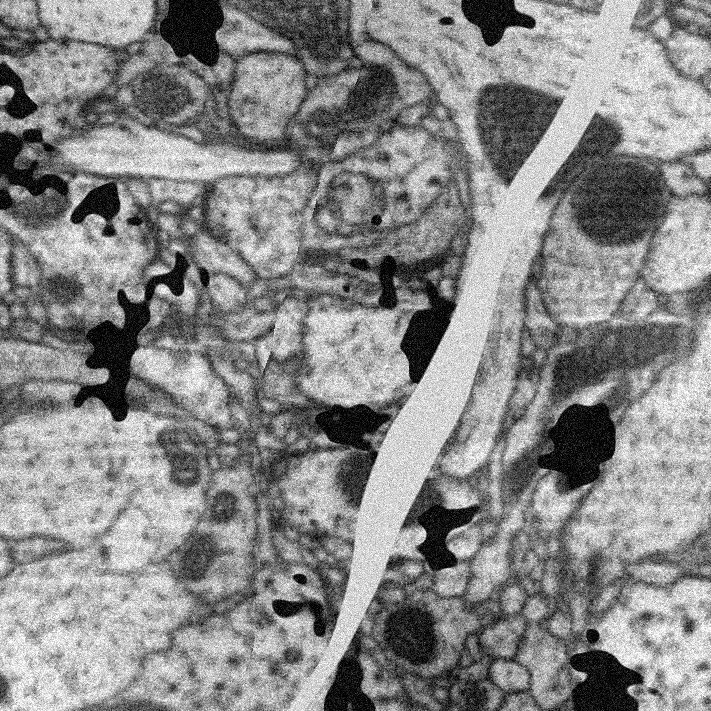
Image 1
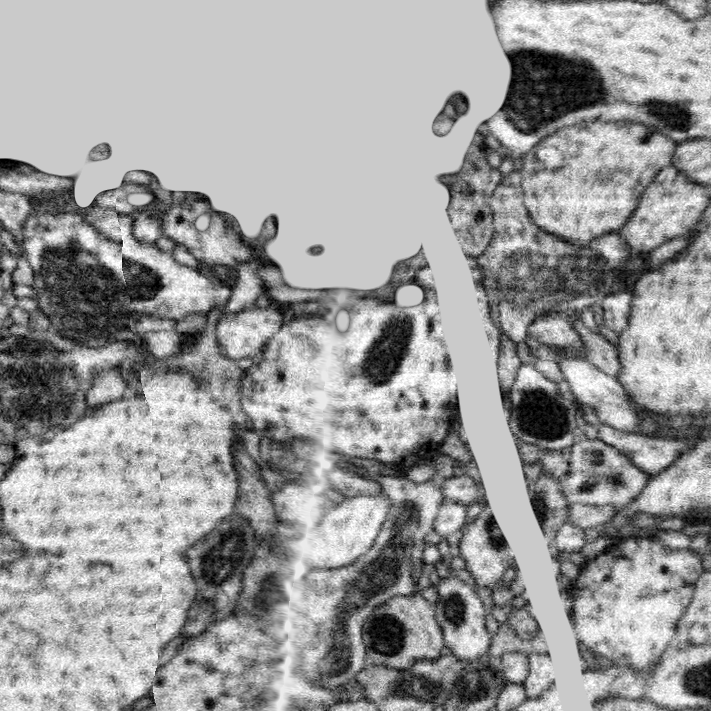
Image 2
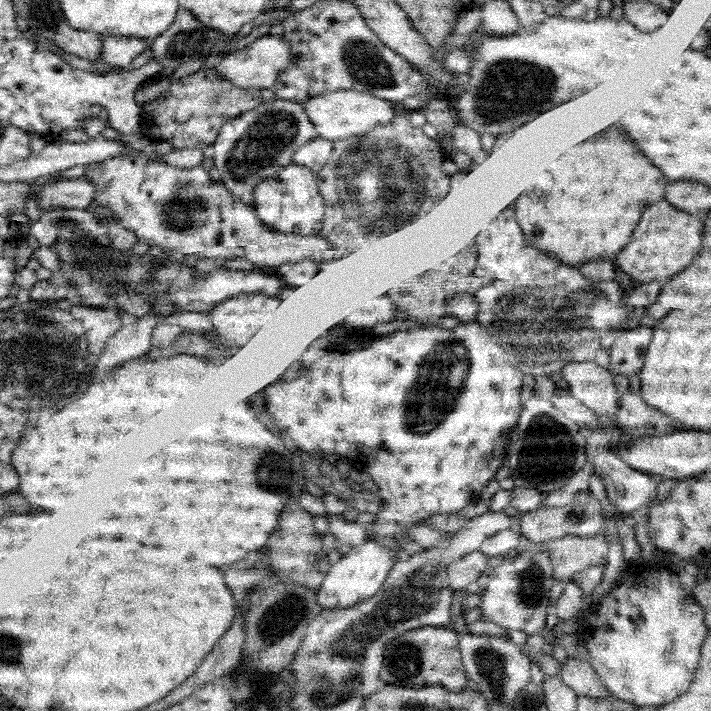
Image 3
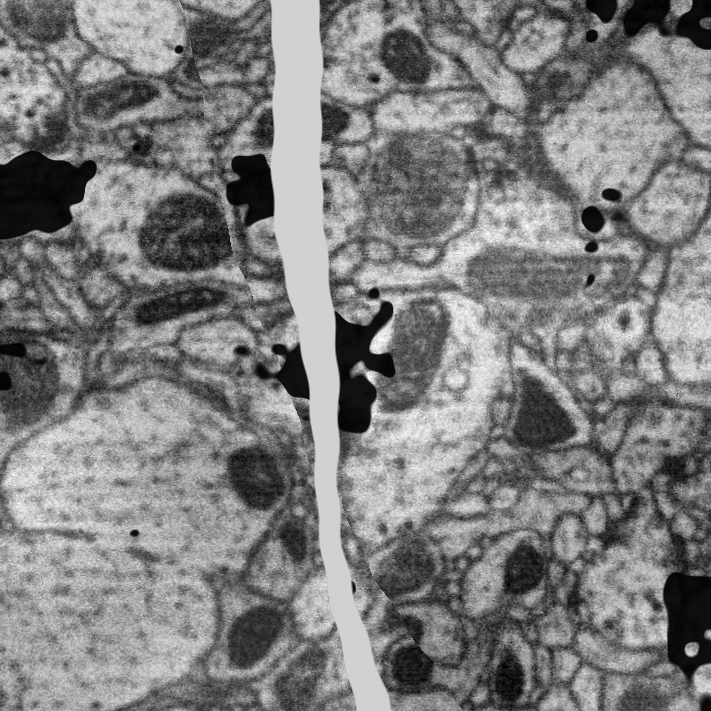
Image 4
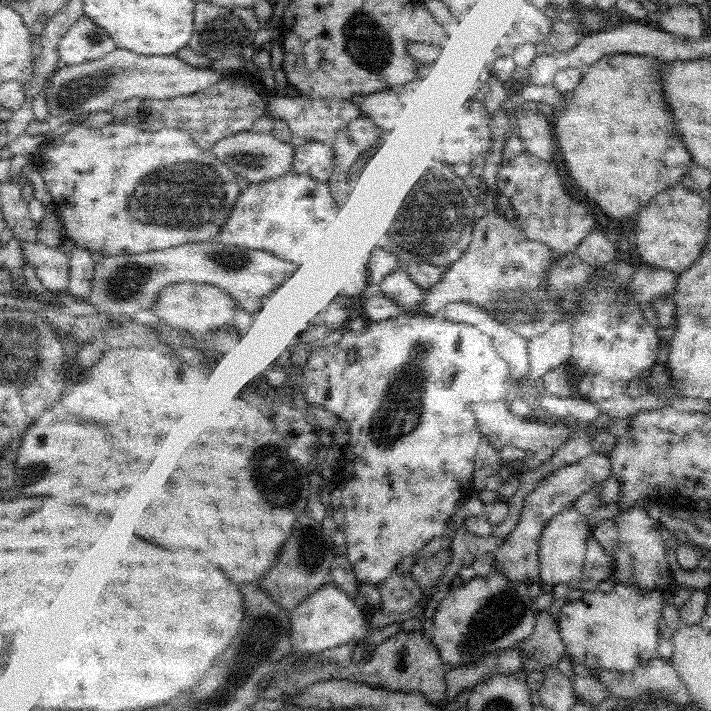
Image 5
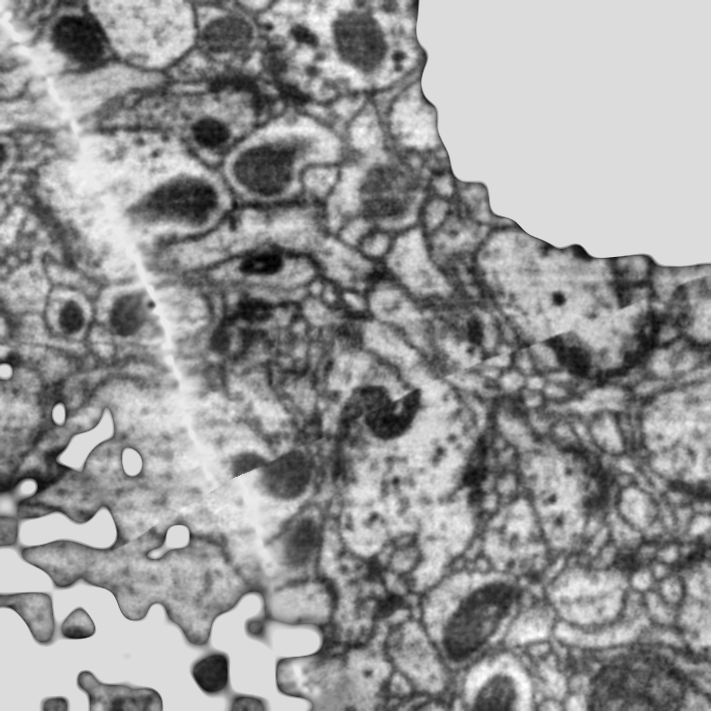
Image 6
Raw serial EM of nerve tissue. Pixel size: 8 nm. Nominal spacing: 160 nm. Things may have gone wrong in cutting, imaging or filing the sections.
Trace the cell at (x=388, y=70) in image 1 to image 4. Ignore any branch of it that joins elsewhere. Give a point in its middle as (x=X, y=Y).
(x=127, y=101)

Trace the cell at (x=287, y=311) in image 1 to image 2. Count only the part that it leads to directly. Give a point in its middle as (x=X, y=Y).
(x=240, y=336)

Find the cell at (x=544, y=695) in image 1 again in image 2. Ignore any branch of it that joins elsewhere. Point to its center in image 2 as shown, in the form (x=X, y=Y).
(x=544, y=671)

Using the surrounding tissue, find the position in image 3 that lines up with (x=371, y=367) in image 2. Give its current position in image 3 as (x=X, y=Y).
(x=423, y=409)

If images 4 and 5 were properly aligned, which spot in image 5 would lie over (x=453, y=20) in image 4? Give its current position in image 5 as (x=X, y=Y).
(x=424, y=25)

